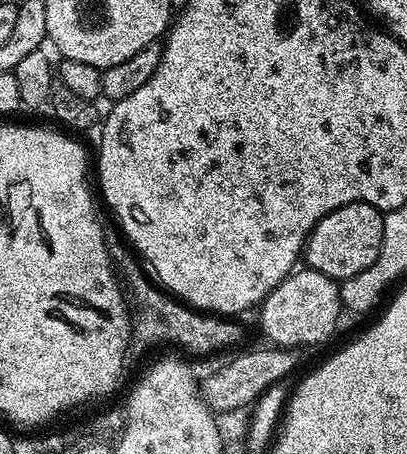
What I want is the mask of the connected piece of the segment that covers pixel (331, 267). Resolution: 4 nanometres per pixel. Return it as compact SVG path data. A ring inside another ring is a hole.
M366 202L347 204L326 214L326 218L322 218L318 226L312 228L308 241L304 244L303 263L337 282L354 278L354 274L362 274L362 270L374 266L374 258L378 258L384 218L385 213Z

